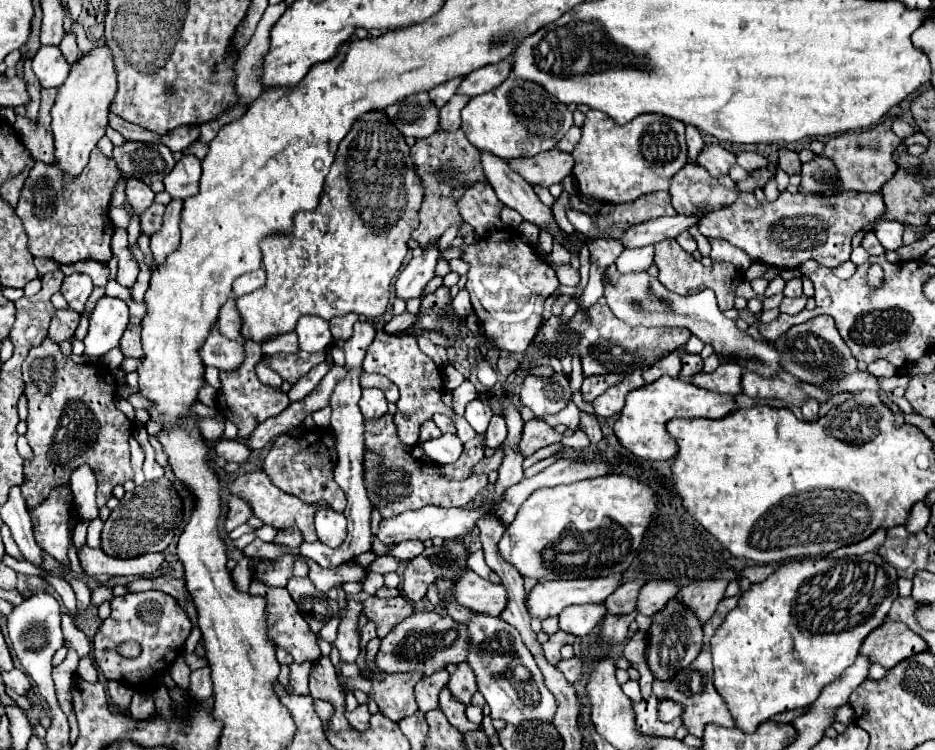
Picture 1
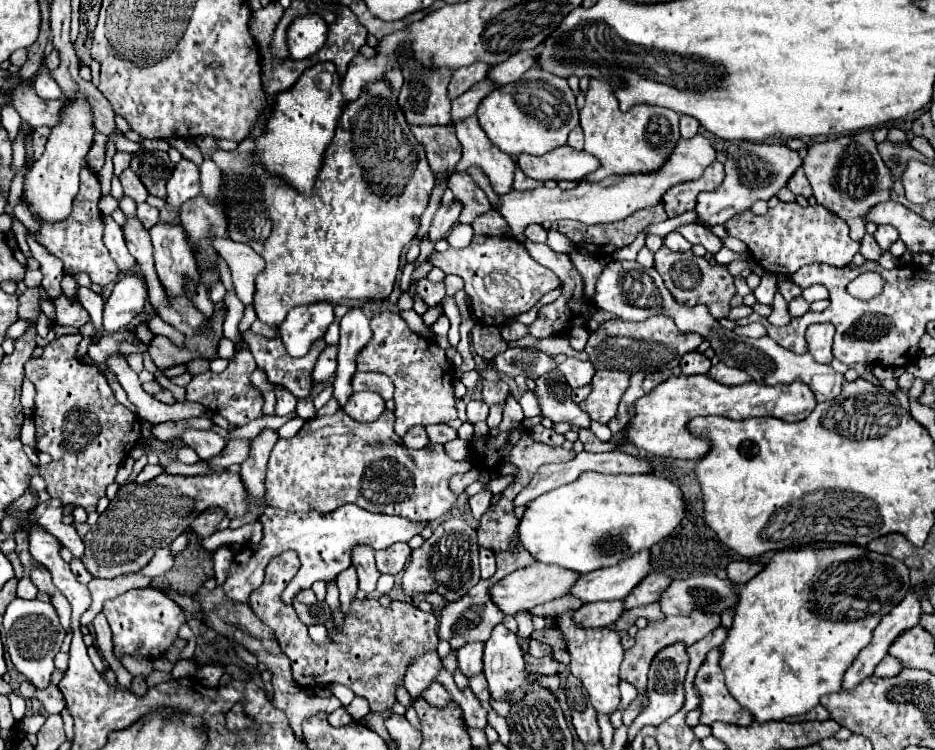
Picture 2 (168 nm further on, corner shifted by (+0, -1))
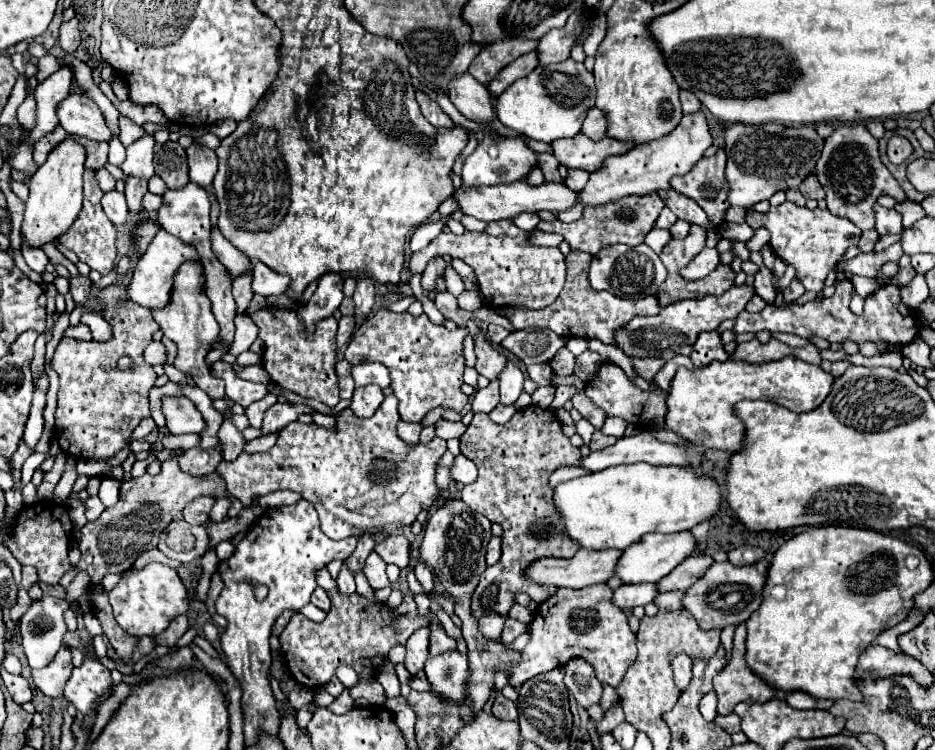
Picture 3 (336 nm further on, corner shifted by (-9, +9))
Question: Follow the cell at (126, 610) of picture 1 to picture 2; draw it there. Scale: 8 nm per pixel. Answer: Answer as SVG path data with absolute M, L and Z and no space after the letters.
M158 588L128 590L120 598L112 598L102 608L114 636L114 654L142 654L146 658L160 658L178 638L178 628L186 622L182 608Z

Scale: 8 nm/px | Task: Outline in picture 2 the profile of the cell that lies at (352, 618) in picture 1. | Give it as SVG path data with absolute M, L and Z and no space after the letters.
M354 566L346 568L344 572L340 572L336 576L336 584L338 584L338 590L340 590L342 612L346 614L350 610L350 602L356 598L356 592L358 592L358 576L356 576Z

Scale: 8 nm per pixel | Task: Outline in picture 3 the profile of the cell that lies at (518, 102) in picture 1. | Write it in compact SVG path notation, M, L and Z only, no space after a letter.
M575 60L537 66L529 76L513 82L495 102L497 118L503 126L533 140L553 142L579 134L587 112L595 106L593 74Z

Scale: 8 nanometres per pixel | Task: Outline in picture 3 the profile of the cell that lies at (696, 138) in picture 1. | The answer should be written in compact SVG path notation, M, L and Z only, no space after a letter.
M681 90L681 104L683 104L685 114L695 114L701 110L701 102L697 100L697 96L693 96L693 92Z

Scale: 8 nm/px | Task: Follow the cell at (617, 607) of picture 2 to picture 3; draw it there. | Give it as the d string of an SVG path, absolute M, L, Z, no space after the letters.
M623 584L613 592L613 604L621 610L633 610L653 602L657 596L657 584Z

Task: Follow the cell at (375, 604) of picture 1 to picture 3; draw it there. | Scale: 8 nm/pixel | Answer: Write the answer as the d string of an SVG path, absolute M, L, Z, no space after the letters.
M355 592L353 600L335 600L323 622L313 622L301 612L295 612L281 632L279 642L291 676L307 688L325 684L339 666L351 666L361 682L375 682L379 668L387 662L389 650L405 644L415 630L431 626L433 616L433 612L421 616L413 596L405 596L399 608L381 608Z

